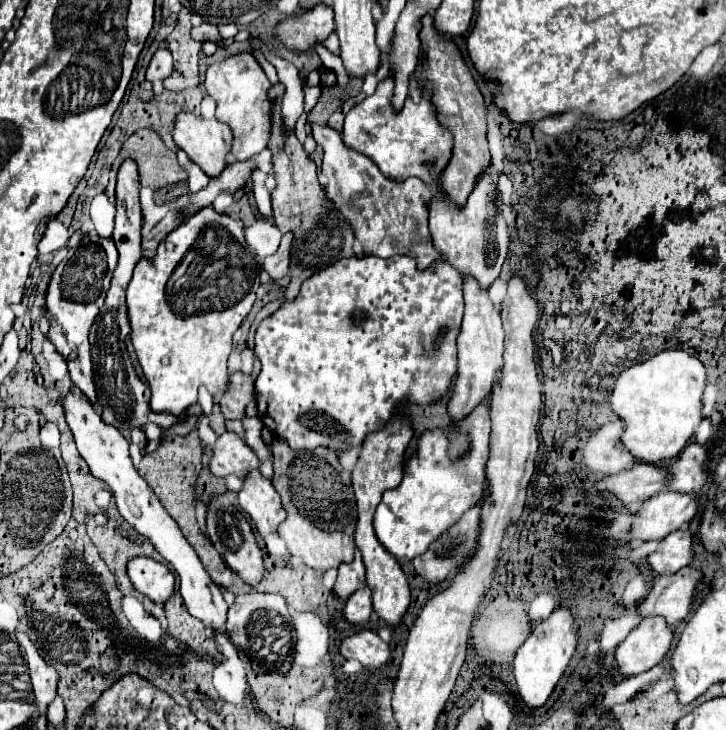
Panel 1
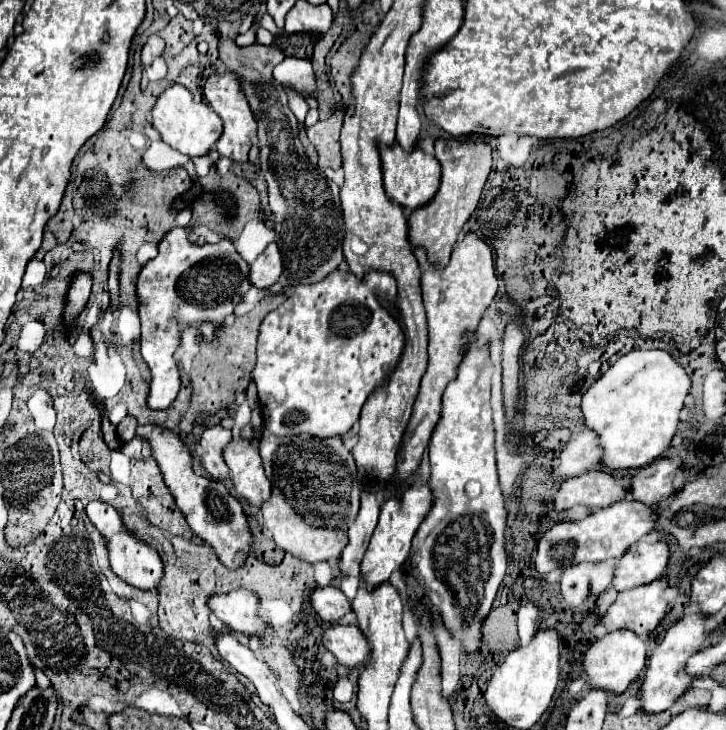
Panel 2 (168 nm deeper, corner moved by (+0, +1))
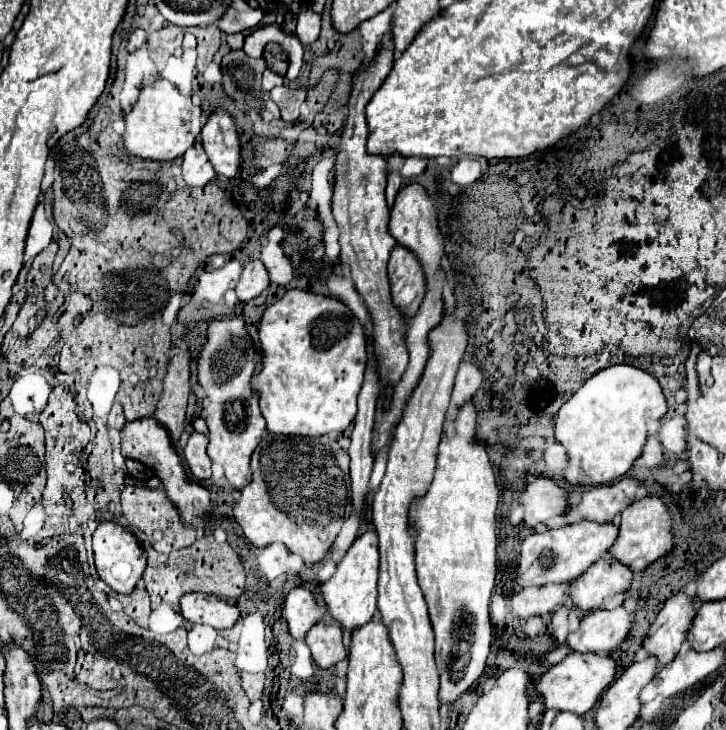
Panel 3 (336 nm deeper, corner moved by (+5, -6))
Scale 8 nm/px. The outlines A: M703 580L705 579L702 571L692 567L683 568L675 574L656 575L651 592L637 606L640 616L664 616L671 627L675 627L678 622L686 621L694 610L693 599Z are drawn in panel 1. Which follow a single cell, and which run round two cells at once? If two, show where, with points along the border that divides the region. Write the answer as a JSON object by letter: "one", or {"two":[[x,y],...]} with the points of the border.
{"A":"one"}

